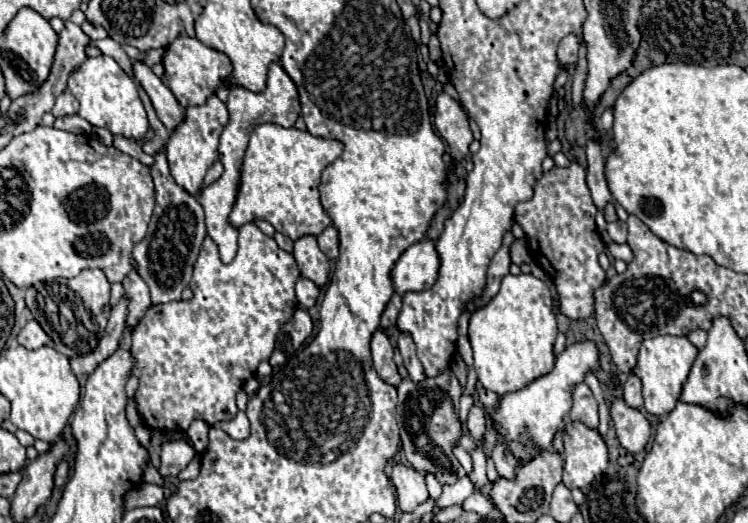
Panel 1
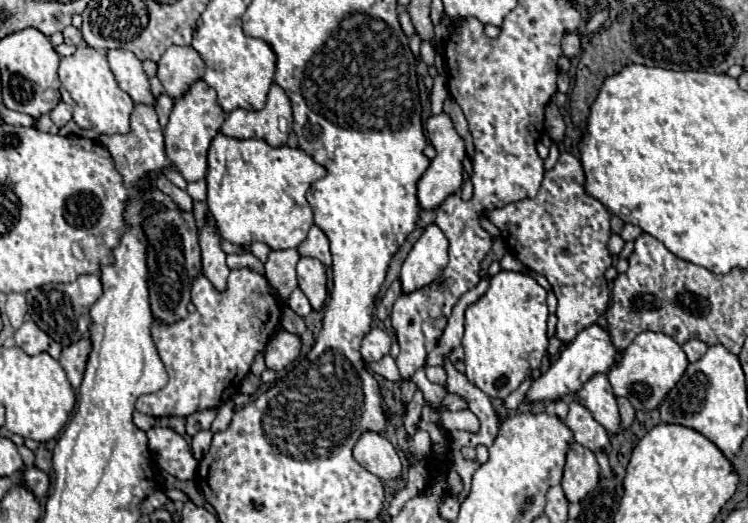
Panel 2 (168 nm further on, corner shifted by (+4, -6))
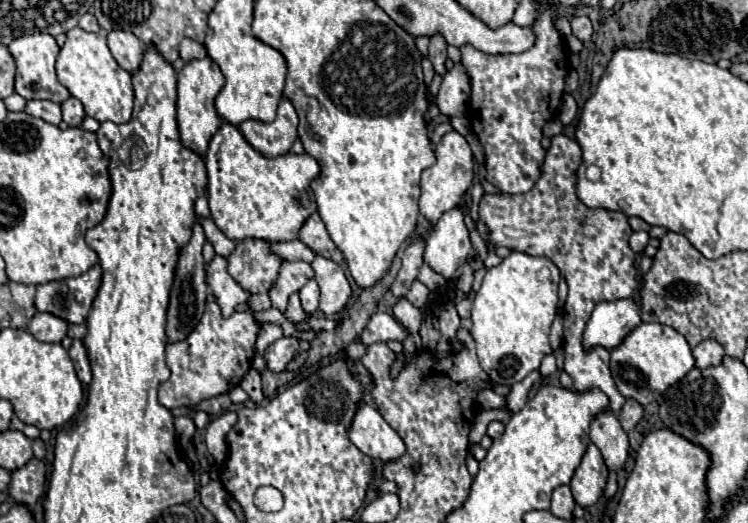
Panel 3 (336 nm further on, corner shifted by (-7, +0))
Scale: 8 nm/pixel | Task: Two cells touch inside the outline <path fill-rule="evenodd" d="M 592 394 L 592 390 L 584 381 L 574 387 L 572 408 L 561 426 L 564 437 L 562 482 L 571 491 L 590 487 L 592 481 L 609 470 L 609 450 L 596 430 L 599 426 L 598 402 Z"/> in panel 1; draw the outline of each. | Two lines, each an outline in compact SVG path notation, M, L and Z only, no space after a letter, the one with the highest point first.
M584 381L578 383L574 387L572 408L566 418L583 422L589 428L598 429L598 402L592 394L592 390L588 388Z
M565 419L561 426L564 437L563 475L562 482L572 489L585 489L591 486L592 481L609 470L609 450L598 430L589 428L574 420Z

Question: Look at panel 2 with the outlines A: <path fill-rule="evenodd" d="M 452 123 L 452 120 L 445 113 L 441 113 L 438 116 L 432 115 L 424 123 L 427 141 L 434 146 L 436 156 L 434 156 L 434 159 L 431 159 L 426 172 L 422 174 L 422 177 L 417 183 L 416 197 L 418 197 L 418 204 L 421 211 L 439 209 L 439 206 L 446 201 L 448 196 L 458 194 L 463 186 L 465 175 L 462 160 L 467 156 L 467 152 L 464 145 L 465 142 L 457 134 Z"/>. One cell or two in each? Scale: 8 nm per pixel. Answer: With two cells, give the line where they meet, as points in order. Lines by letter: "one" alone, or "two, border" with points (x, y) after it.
A: one

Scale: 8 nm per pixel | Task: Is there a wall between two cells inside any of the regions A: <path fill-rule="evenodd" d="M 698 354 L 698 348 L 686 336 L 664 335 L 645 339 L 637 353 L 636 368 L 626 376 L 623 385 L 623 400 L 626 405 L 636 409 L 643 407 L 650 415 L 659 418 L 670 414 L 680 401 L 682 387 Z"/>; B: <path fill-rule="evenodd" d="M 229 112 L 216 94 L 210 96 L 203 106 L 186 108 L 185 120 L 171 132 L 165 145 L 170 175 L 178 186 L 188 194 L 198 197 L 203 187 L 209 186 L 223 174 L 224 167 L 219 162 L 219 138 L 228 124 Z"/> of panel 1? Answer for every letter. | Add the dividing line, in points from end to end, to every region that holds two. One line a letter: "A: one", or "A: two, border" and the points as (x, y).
A: two, border (632, 373), (640, 380), (643, 406)
B: two, border (218, 161), (215, 161), (207, 169), (202, 182), (203, 186)

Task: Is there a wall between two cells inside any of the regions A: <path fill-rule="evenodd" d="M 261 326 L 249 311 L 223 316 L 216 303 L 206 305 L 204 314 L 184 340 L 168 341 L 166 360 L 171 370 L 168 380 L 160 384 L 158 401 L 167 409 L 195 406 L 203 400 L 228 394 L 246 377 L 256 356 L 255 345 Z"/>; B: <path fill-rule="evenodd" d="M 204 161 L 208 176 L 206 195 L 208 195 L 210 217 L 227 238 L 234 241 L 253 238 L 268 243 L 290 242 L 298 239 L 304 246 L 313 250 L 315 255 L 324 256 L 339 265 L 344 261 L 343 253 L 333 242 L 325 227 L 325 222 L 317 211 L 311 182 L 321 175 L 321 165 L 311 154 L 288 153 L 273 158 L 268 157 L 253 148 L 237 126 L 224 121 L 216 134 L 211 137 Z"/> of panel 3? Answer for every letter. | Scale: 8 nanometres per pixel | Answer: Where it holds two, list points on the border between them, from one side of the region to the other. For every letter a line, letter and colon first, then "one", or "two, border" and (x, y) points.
A: one
B: two, border (317, 212), (315, 211), (302, 224), (297, 234), (298, 238)

